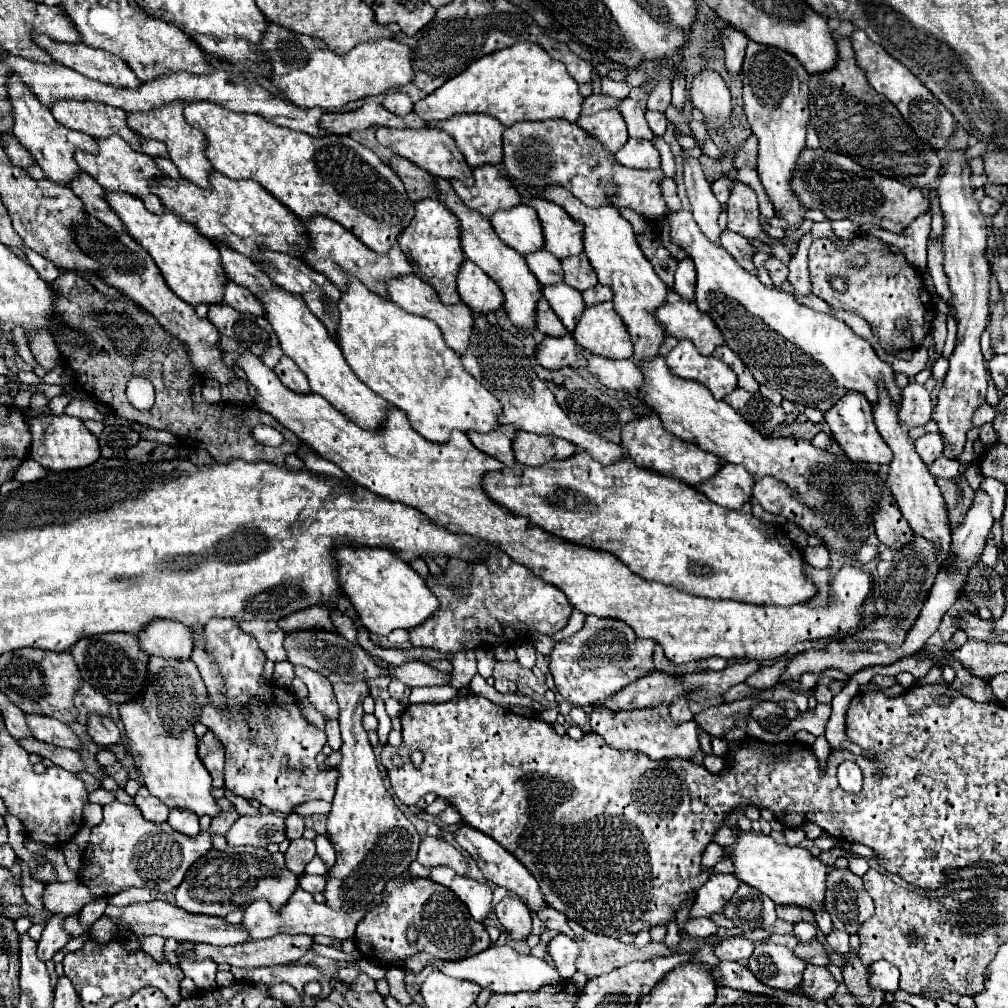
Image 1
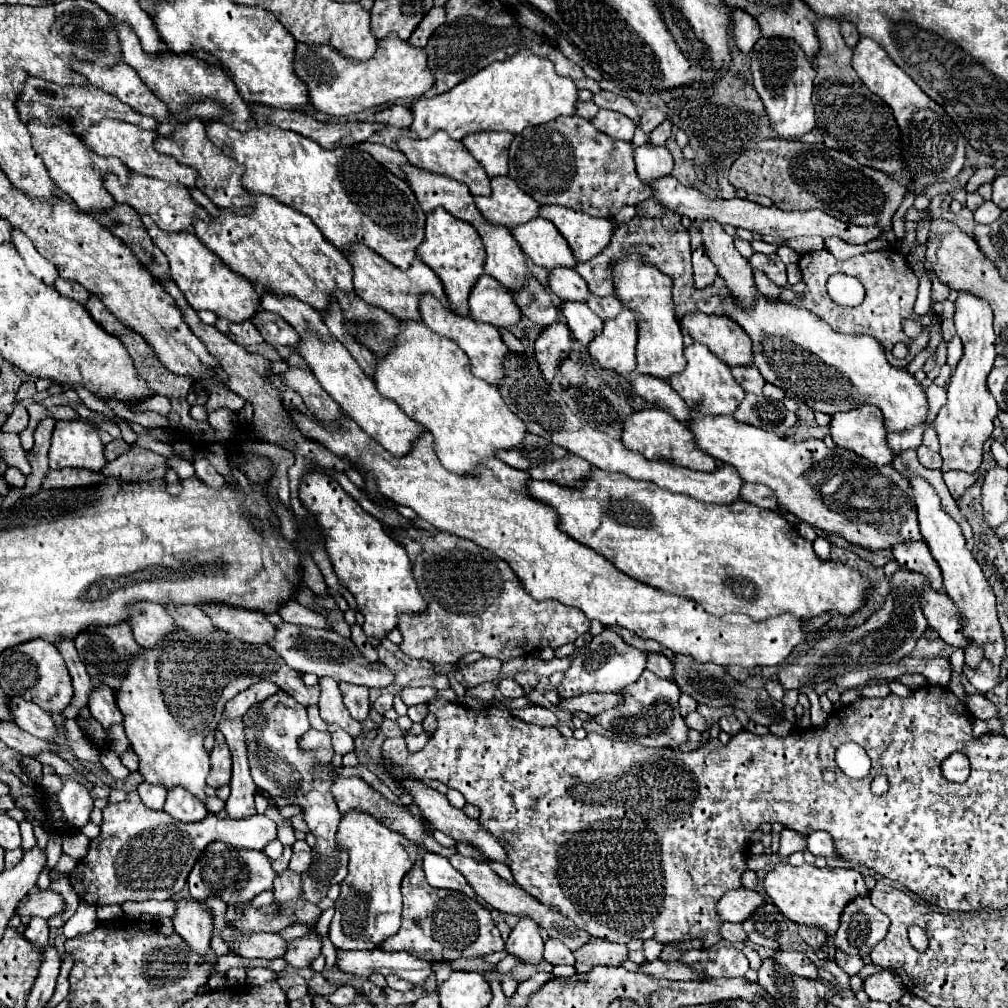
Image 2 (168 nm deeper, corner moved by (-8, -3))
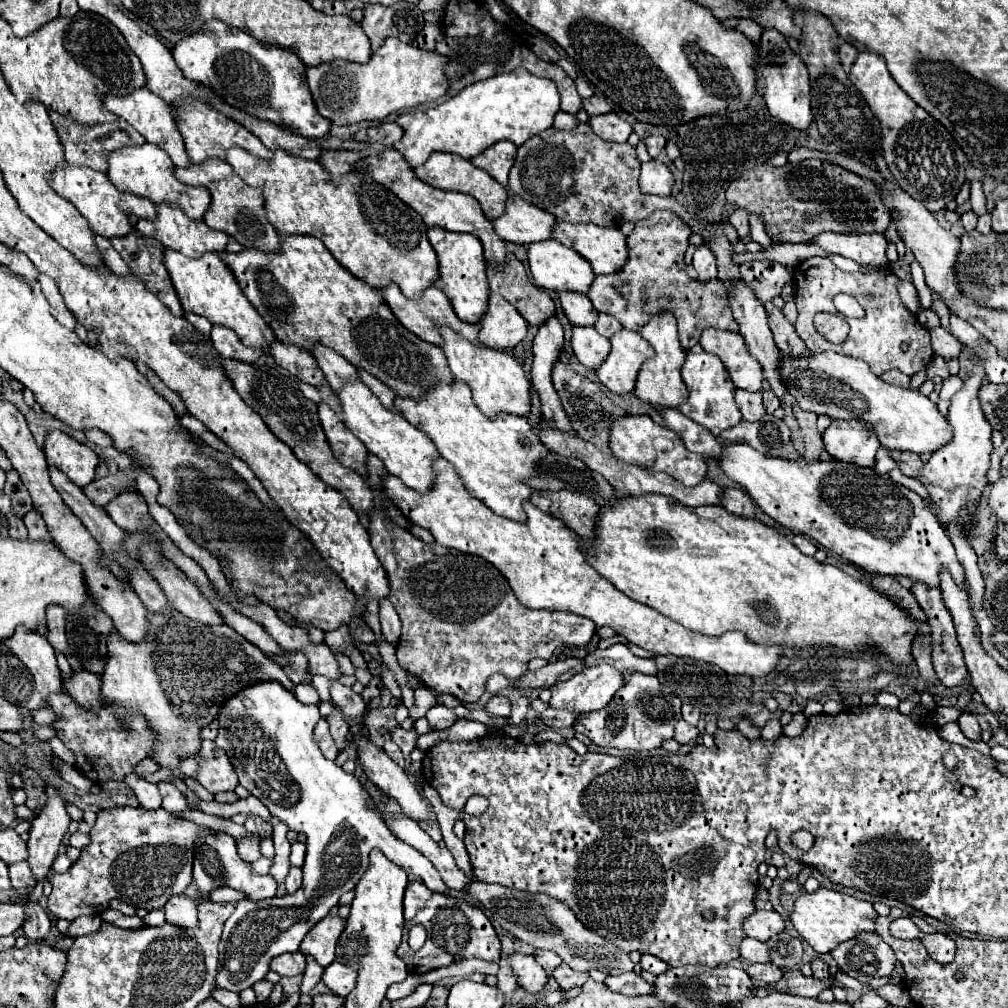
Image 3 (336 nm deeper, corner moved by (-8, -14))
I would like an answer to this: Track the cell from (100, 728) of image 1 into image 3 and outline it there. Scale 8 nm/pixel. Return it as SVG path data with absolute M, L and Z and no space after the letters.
M75 670L69 678L61 678L63 688L71 698L87 708L87 710L97 710L99 696L101 696L101 678L97 674L91 674L87 670Z

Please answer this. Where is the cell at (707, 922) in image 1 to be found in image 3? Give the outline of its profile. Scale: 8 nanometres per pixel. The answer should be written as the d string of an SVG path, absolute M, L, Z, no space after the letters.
M745 938L741 942L741 956L749 962L761 962L761 964L771 964L769 958L769 948L765 942L753 940L753 938Z

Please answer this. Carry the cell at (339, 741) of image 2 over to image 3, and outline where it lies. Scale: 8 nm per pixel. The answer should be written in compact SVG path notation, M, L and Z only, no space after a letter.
M321 718L321 720L317 722L315 732L313 732L313 740L315 740L315 744L319 746L319 750L323 752L323 756L325 756L327 760L335 760L335 758L337 758L339 752L337 752L335 744L333 744L333 738L331 738L331 734L329 734L329 724L327 724L325 718Z

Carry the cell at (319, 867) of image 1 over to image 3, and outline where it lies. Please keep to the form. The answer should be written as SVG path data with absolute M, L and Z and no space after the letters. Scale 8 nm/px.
M275 680L255 682L251 686L245 686L235 696L231 696L219 710L217 722L219 722L219 734L215 738L215 744L223 748L239 776L239 784L247 788L255 798L259 798L273 816L287 822L287 826L295 832L303 832L307 836L307 856L303 864L303 886L293 894L273 896L267 900L251 902L243 900L237 902L235 914L225 922L221 942L219 942L219 972L215 980L215 988L241 992L247 986L253 986L255 982L265 980L269 972L269 962L285 952L297 952L299 944L303 942L305 934L329 914L329 910L339 902L341 894L355 888L355 884L361 880L361 876L367 870L369 864L369 852L373 848L385 848L385 856L403 868L407 874L413 874L425 882L425 886L433 892L447 892L447 886L439 878L439 872L435 866L413 846L405 844L403 840L395 838L383 818L377 812L377 806L373 804L371 796L365 792L361 782L343 772L343 768L335 766L335 762L325 760L323 754L319 754L319 748L313 742L313 728L319 722L321 714L317 704L301 704L291 690L281 686Z

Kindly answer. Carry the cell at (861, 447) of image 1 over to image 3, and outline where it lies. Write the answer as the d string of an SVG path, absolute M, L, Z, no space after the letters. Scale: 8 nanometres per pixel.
M833 420L823 432L823 448L831 458L873 468L879 440L867 424L855 420Z

